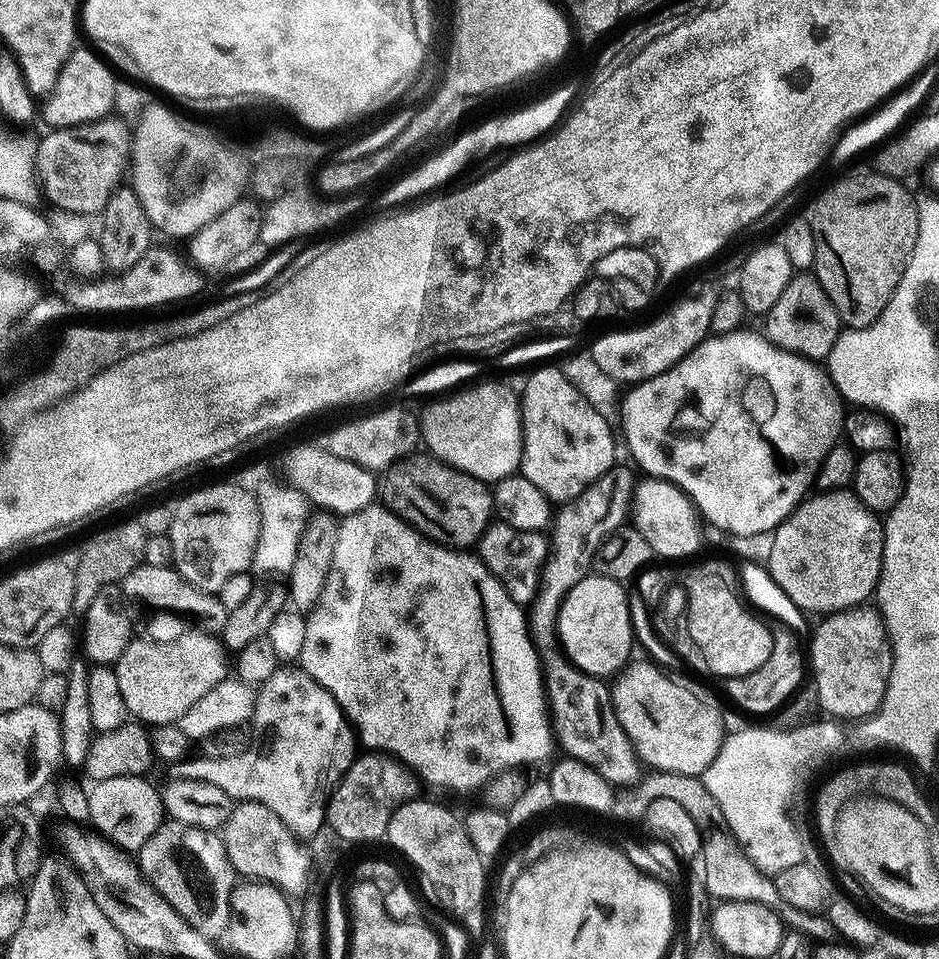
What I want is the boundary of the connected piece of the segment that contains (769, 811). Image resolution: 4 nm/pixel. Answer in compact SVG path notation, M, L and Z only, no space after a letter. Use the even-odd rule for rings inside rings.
M823 719L797 724L795 728L740 726L736 732L725 735L714 762L710 762L703 774L706 789L721 806L722 814L732 812L728 831L740 828L737 836L748 836L748 845L743 850L762 872L775 874L792 864L805 863L804 844L788 807L804 779L844 744L841 725Z

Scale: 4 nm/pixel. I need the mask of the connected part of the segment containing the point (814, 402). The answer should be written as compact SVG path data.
M741 330L722 336L709 335L708 339L701 342L694 350L690 350L690 354L683 356L673 368L667 368L662 374L643 380L641 384L631 385L625 391L628 392L625 396L623 393L618 404L620 408L618 428L619 431L620 428L624 431L624 440L628 443L629 454L632 455L631 463L641 473L644 471L645 477L665 480L678 486L691 498L696 505L697 513L709 525L738 535L760 534L762 531L775 532L777 526L788 519L788 515L800 505L801 500L809 495L816 481L816 471L820 468L822 458L826 458L831 448L837 447L842 436L842 411L840 412L842 404L832 387L827 371L815 360L808 360L805 356L775 348L768 341L767 336L759 331L756 331L757 333L748 331Z

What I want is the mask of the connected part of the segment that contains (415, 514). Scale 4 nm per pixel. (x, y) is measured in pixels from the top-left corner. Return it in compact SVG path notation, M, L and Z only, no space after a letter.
M431 454L420 455L409 455L387 469L382 480L383 503L437 544L457 550L479 545L494 520L492 488L485 481L450 467Z

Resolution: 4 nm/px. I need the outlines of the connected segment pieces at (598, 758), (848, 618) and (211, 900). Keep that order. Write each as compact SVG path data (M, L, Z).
M613 466L609 472L602 474L602 478L598 478L598 482L591 484L577 500L571 500L570 503L563 505L555 513L554 523L550 528L554 547L551 549L548 563L544 565L540 589L536 592L536 598L530 605L527 617L528 631L532 634L532 642L536 646L536 653L540 655L544 673L544 690L548 698L555 743L559 747L560 744L564 747L563 755L565 757L583 764L589 764L594 770L598 770L598 774L602 774L602 778L606 778L609 784L613 786L630 784L629 786L632 786L641 779L642 772L640 772L640 768L642 769L642 761L636 755L626 730L622 730L622 726L618 722L616 711L612 705L612 694L609 685L601 677L586 674L569 663L556 639L558 610L562 606L566 594L571 588L578 586L578 582L582 582L584 576L589 575L596 558L596 552L602 546L604 539L625 527L626 521L633 511L638 476L631 467L628 467L629 469L620 467Z
M857 606L848 608L845 612L825 615L821 620L824 621L812 632L812 656L810 652L810 680L816 689L819 707L823 711L825 708L829 717L839 718L841 721L867 718L882 702L892 665L892 647L888 641L884 619L875 607Z
M168 820L142 846L138 853L141 876L152 885L152 889L166 898L170 906L198 934L209 938L223 937L228 931L230 898L238 883L236 872L226 854L223 835L207 828L195 828Z

